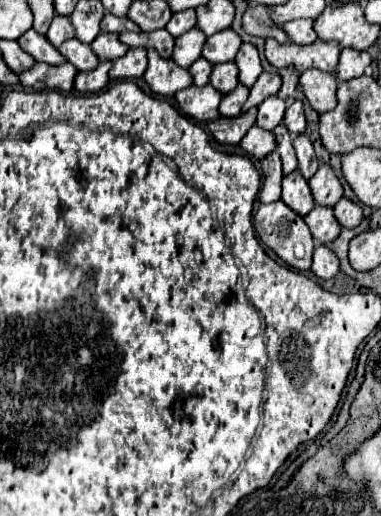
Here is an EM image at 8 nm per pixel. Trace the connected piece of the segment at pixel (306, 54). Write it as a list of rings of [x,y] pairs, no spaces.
[[[273,39],[265,41],[265,57],[275,69],[287,69],[293,67],[297,73],[303,73],[307,69],[319,69],[333,73],[339,61],[339,45],[335,41],[323,43],[315,41],[307,47],[295,45],[295,43],[283,43],[279,45]]]

